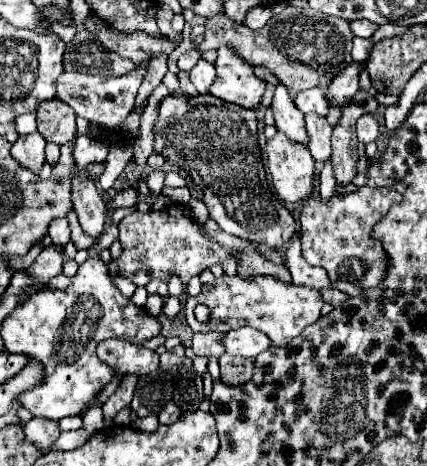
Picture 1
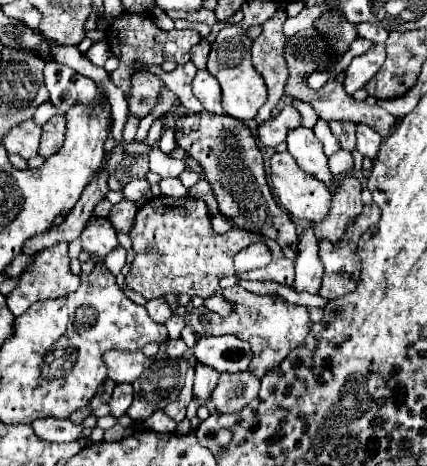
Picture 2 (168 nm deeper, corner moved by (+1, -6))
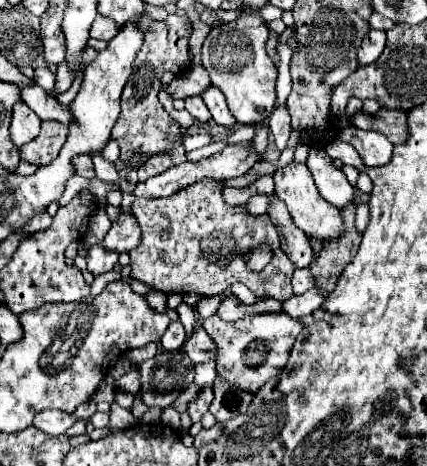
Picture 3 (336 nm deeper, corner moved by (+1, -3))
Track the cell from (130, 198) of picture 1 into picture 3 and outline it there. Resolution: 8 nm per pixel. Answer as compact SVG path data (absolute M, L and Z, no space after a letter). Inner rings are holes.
M120 213L118 221L112 223L108 235L102 241L102 247L106 251L114 253L128 253L136 249L140 243L140 231L138 231L138 221L130 213Z

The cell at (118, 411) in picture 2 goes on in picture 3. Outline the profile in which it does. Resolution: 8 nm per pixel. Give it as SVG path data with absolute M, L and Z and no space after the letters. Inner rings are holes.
M132 367L126 375L122 375L118 381L116 381L118 389L126 391L126 393L132 393L132 395L138 395L140 389L142 389L142 383L140 383L140 373L136 367Z

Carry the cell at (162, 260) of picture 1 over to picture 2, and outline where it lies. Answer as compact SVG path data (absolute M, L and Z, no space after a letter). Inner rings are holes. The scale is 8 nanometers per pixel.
M158 196L148 200L136 214L134 228L130 228L130 238L132 238L132 248L136 250L136 258L132 262L130 274L126 276L126 284L130 290L142 294L148 300L164 296L168 292L208 298L216 292L218 282L224 276L238 276L246 280L272 280L282 284L292 284L294 280L294 262L282 254L276 242L270 242L270 252L272 252L270 266L252 270L252 274L236 272L232 264L234 256L248 244L254 244L258 240L268 240L268 238L232 228L222 236L222 242L220 242L220 236L216 242L216 234L210 228L210 214L206 204L190 196L186 198Z

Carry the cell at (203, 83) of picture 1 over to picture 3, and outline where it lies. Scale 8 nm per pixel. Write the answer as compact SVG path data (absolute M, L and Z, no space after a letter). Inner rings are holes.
M210 87L210 89L202 95L202 99L204 99L204 103L208 105L208 109L210 109L210 113L212 113L214 121L216 121L218 125L222 125L222 127L234 127L234 125L236 125L236 119L234 119L234 115L232 115L230 109L228 109L226 97L222 95L222 91L218 91L216 87Z

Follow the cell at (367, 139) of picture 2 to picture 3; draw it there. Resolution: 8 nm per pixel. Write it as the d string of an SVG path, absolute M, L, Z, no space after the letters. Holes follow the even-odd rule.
M344 127L338 139L350 143L358 151L366 167L386 165L392 159L394 145L378 131L362 131L358 127Z

